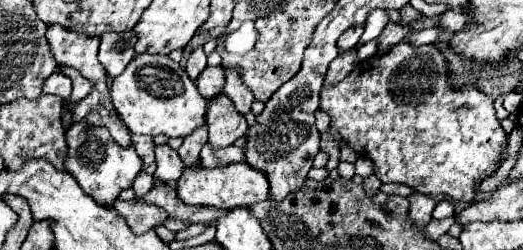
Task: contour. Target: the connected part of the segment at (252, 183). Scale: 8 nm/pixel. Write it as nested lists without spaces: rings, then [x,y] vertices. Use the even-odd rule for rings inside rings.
[[[231,163],[217,169],[193,169],[185,167],[181,179],[177,181],[177,197],[185,205],[199,207],[215,207],[215,209],[233,209],[233,207],[249,207],[253,203],[269,199],[269,183],[263,171],[257,171],[245,163]]]

